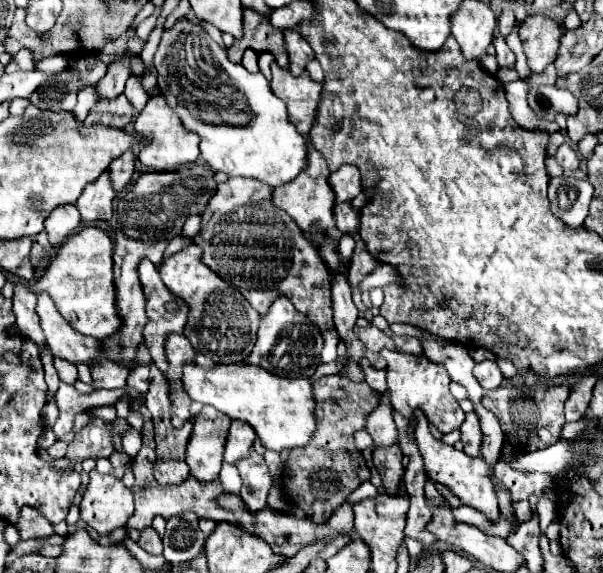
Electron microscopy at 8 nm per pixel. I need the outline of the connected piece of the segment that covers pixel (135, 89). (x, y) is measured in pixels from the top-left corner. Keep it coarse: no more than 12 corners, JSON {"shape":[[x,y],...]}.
{"shape":[[130,76],[124,94],[140,112],[148,102],[148,94],[138,82],[138,76]]}

